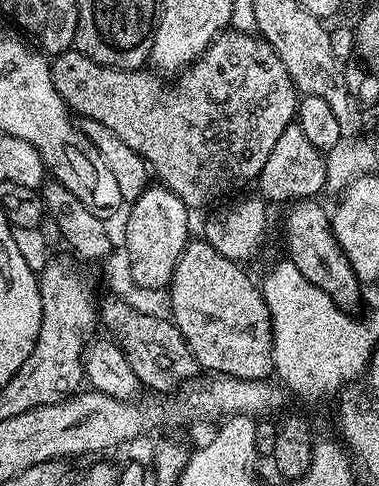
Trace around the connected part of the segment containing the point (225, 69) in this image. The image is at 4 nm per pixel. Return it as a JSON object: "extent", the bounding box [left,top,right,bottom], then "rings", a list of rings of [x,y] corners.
{"extent":[51,29,299,209],"rings":[[[232,29],[218,35],[213,44],[176,80],[178,83],[174,87],[165,88],[160,83],[162,80],[152,70],[120,71],[118,67],[104,67],[95,61],[91,61],[91,57],[79,53],[76,49],[67,50],[63,54],[56,56],[52,60],[51,70],[55,89],[59,93],[59,97],[63,97],[63,101],[69,106],[70,112],[76,113],[81,119],[103,121],[103,125],[107,125],[107,129],[111,129],[111,133],[115,133],[115,137],[119,137],[119,141],[123,141],[129,148],[135,149],[135,153],[139,153],[145,159],[145,162],[151,168],[152,174],[156,178],[158,175],[161,178],[158,180],[180,197],[186,207],[190,209],[205,207],[208,203],[213,202],[213,204],[216,204],[221,199],[219,198],[220,195],[227,194],[236,183],[245,183],[248,179],[256,180],[261,174],[263,165],[267,165],[267,157],[271,157],[271,149],[275,149],[275,141],[279,141],[279,137],[283,137],[283,129],[287,129],[294,122],[299,102],[297,86],[291,81],[283,61],[279,61],[273,46],[256,34]]]}

